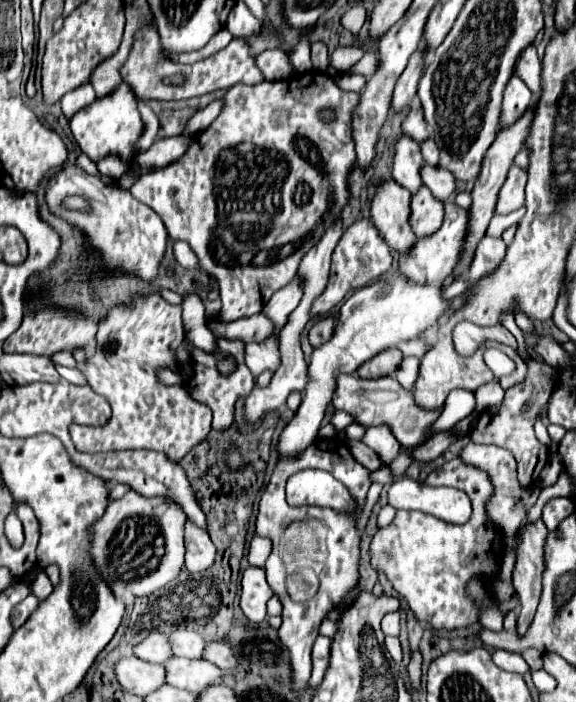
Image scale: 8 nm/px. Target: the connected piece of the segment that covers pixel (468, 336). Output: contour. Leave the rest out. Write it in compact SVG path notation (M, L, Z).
M462 322L452 333L456 351L463 356L472 355L486 340L498 340L516 348L516 338L504 326L478 327L473 323Z

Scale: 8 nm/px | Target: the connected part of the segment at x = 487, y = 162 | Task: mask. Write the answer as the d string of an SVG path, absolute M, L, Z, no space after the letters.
M532 100L532 104L528 106L528 110L524 112L524 116L508 126L506 130L502 130L498 134L498 138L494 140L494 144L490 146L490 150L486 152L484 156L484 162L482 162L482 170L480 170L480 176L476 180L476 186L472 190L472 206L470 206L470 240L466 240L466 252L462 252L462 264L458 264L458 272L454 272L454 276L460 276L466 272L466 268L470 266L470 260L474 256L474 248L478 246L478 240L486 234L486 228L488 228L488 222L490 218L494 216L494 208L496 208L496 200L498 200L498 192L506 180L506 174L514 162L514 156L524 148L526 144L526 138L530 134L530 126L532 126L532 120L534 120L534 110L536 110L536 104L538 100Z

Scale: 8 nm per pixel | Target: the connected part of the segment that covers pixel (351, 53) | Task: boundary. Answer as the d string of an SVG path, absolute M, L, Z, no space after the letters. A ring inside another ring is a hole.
M344 46L344 48L336 48L332 54L332 66L338 72L346 72L350 70L360 58L364 56L362 48L354 48L354 46Z

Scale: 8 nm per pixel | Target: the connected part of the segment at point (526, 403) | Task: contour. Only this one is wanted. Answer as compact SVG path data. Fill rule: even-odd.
M528 360L526 364L528 364L526 380L522 384L516 384L514 388L506 390L506 396L500 406L494 406L494 408L482 412L482 416L478 418L478 422L472 430L472 442L508 448L518 462L518 480L524 486L530 486L534 482L534 470L538 464L540 450L546 450L546 446L540 444L538 438L534 436L534 420L536 420L536 414L540 412L540 408L544 408L544 404L548 402L558 374L554 372L552 366L540 364L536 360Z

